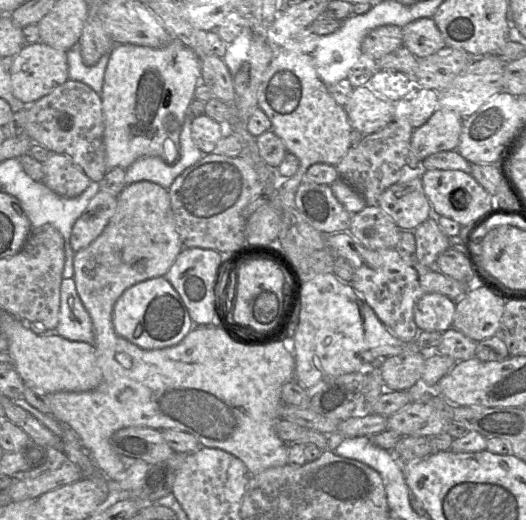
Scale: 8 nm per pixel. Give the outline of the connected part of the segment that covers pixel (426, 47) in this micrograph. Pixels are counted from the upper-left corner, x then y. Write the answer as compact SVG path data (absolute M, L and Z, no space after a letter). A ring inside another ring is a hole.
M432 18L416 20L401 29L403 47L419 60L436 54L446 47Z

